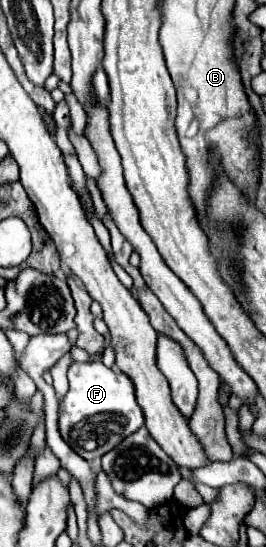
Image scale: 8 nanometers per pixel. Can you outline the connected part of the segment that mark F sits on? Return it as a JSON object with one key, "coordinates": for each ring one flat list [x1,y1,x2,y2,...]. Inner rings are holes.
{"coordinates":[[86,362,72,364,67,378,70,390,60,404,58,428,64,442,84,460,102,458,144,424,142,410,134,398,134,386,122,372,106,368,102,362]]}

